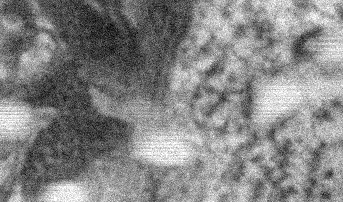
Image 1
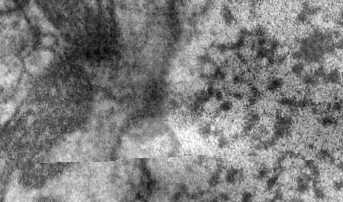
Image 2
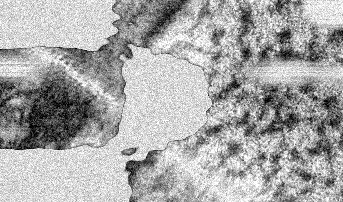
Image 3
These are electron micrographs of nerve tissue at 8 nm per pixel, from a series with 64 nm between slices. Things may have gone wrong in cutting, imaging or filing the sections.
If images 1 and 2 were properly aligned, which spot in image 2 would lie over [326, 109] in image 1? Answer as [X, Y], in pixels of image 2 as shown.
[330, 112]

